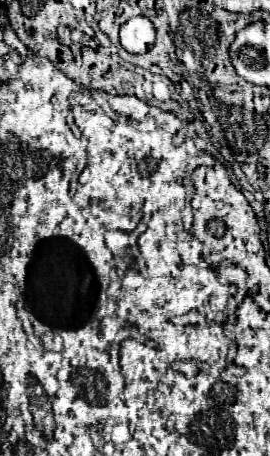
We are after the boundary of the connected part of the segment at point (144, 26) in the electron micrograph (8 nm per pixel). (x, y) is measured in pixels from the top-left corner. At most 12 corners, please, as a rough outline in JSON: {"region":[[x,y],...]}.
{"region":[[146,16],[120,28],[120,44],[130,54],[154,46],[156,30]]}

